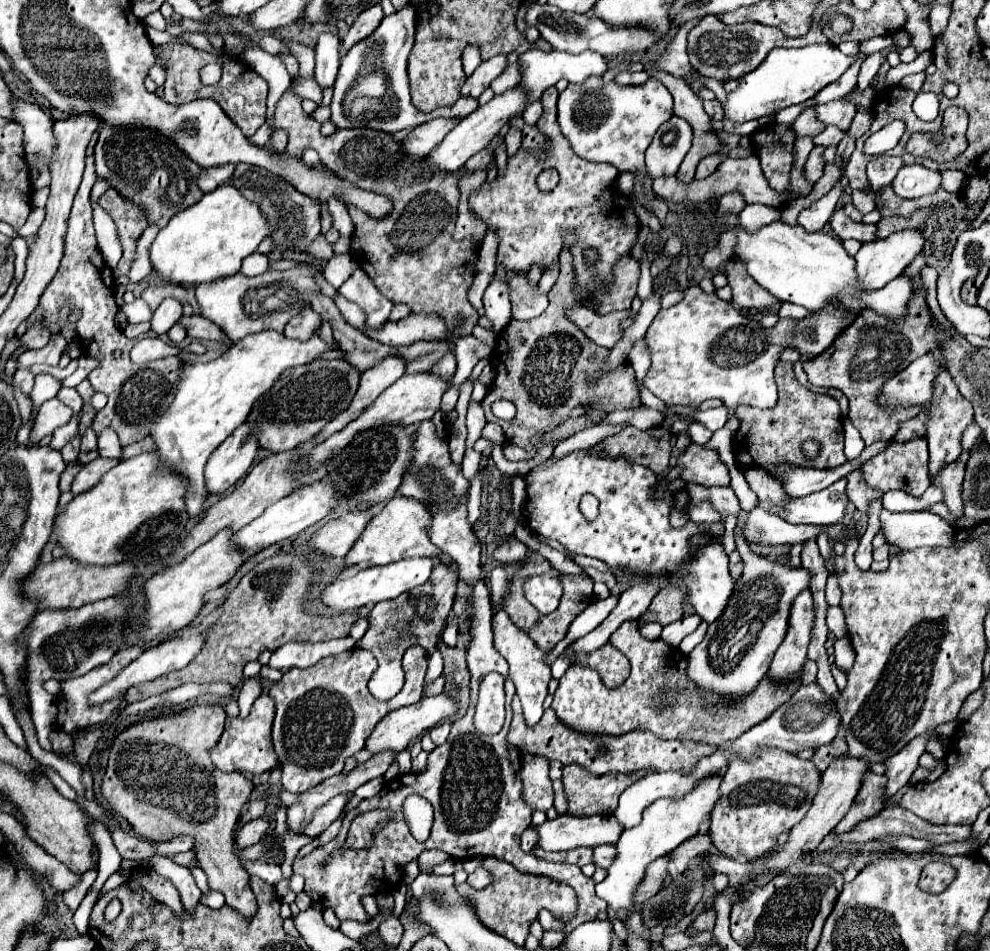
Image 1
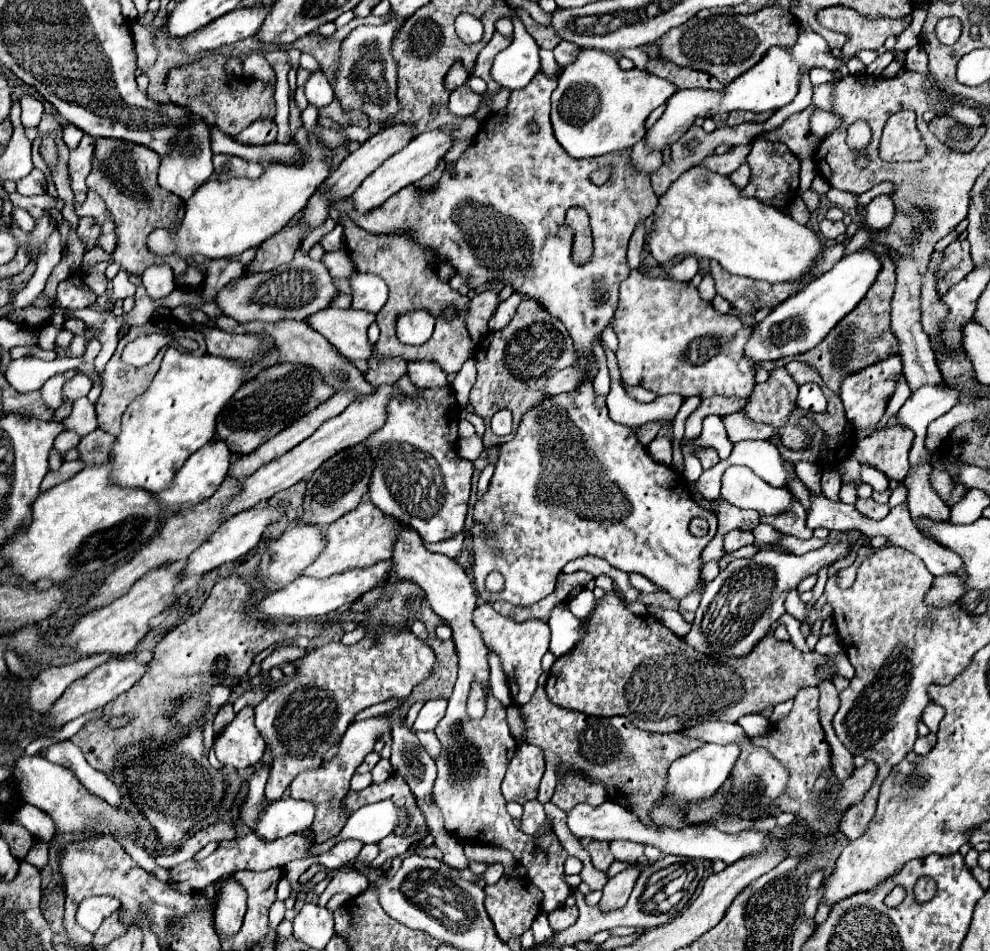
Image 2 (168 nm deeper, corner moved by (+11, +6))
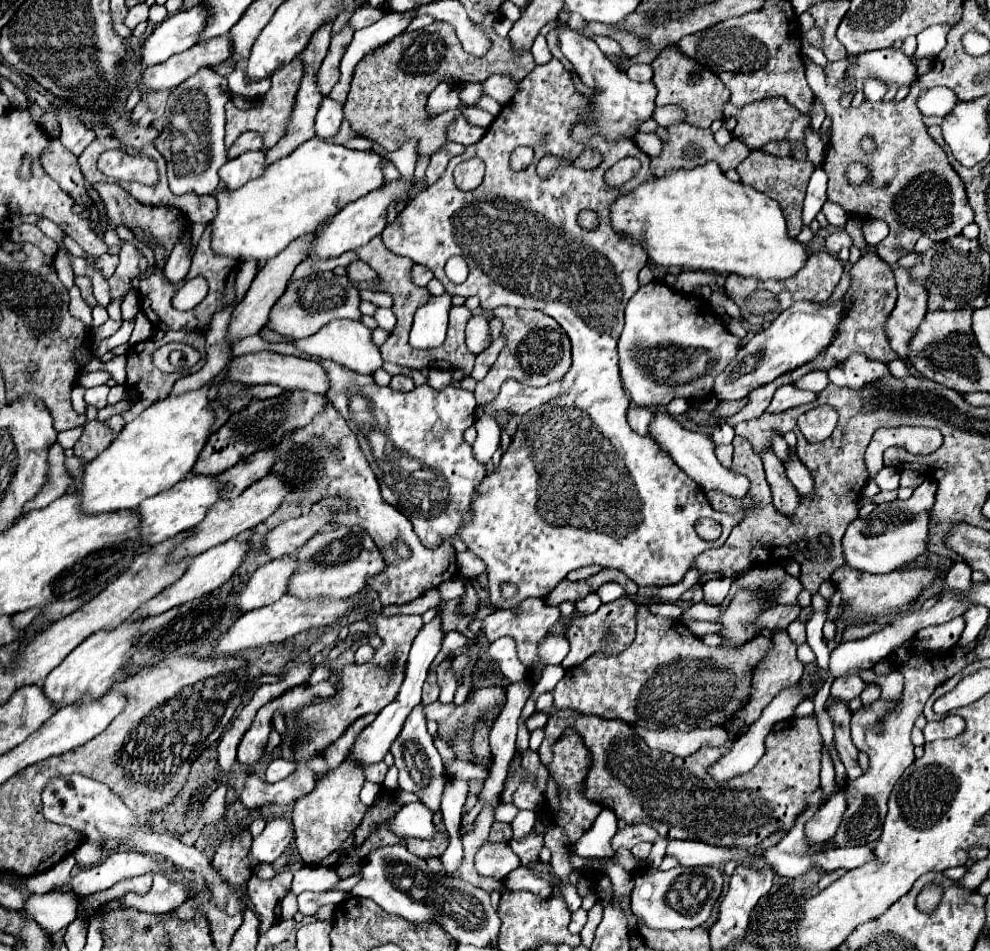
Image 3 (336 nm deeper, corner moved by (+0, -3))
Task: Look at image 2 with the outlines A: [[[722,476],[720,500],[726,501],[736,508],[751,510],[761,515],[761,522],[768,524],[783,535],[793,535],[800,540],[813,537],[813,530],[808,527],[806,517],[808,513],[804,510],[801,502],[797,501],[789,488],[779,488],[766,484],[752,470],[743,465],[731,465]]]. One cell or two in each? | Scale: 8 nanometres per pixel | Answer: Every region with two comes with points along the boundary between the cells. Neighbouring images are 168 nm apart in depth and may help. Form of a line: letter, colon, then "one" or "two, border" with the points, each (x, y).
A: two, border (796, 500), (792, 504), (791, 509), (782, 514), (761, 515)

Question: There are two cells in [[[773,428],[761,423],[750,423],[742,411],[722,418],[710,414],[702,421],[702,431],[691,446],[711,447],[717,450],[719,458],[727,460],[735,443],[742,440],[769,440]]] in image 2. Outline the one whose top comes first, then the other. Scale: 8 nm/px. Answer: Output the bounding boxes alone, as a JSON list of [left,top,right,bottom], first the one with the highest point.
[[721,411,773,444],[691,414,734,461]]

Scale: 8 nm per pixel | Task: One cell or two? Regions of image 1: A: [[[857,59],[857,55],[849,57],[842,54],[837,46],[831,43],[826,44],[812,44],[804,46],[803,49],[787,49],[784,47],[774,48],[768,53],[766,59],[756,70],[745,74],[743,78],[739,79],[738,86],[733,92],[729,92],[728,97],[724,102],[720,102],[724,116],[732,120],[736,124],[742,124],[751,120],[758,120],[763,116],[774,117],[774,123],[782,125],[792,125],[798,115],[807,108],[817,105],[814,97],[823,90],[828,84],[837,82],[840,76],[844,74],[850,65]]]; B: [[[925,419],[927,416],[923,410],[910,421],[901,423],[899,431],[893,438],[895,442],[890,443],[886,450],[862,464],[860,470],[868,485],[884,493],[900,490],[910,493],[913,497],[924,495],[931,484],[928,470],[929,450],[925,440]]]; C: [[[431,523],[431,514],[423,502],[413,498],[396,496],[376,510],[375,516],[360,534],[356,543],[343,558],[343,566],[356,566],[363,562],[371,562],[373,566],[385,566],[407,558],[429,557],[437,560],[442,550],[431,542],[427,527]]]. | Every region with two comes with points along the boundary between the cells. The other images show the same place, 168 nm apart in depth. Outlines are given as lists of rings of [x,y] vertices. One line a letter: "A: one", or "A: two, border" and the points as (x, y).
A: two, border (813, 99), (810, 98), (801, 103), (788, 105), (780, 109), (774, 116)
B: two, border (924, 437), (914, 436), (905, 441), (895, 442)
C: one

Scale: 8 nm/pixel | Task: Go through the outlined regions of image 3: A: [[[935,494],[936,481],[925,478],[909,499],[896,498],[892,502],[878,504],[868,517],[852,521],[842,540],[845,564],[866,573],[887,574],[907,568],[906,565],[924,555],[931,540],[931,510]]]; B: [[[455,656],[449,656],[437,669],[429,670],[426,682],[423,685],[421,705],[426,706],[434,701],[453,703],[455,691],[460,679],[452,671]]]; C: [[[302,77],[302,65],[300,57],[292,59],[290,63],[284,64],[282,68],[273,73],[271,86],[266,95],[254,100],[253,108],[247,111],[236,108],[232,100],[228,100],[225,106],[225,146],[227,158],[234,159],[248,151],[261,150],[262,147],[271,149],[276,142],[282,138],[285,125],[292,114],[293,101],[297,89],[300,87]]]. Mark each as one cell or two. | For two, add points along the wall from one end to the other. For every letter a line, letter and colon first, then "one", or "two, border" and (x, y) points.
A: one
B: two, border (435, 669), (434, 672), (439, 687), (437, 700)
C: two, border (263, 146), (260, 135), (257, 132), (247, 130), (240, 134), (227, 148)

